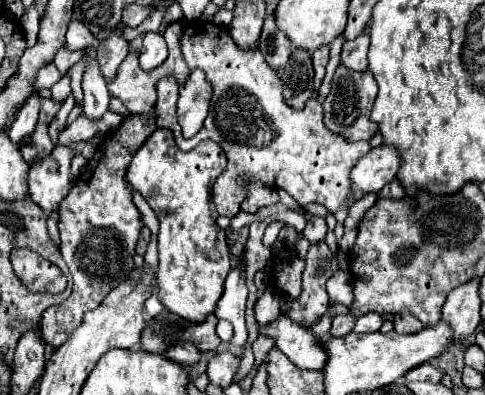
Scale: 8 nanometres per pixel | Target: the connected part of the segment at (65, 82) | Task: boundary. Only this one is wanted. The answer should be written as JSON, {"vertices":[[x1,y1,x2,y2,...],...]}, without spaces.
{"vertices":[[68,72,68,74,64,74,64,76,62,76,62,80,60,80,58,84,54,84,50,90,52,90,52,98,54,98,54,100,64,102,64,100,66,100,66,96,70,94,70,72]]}

